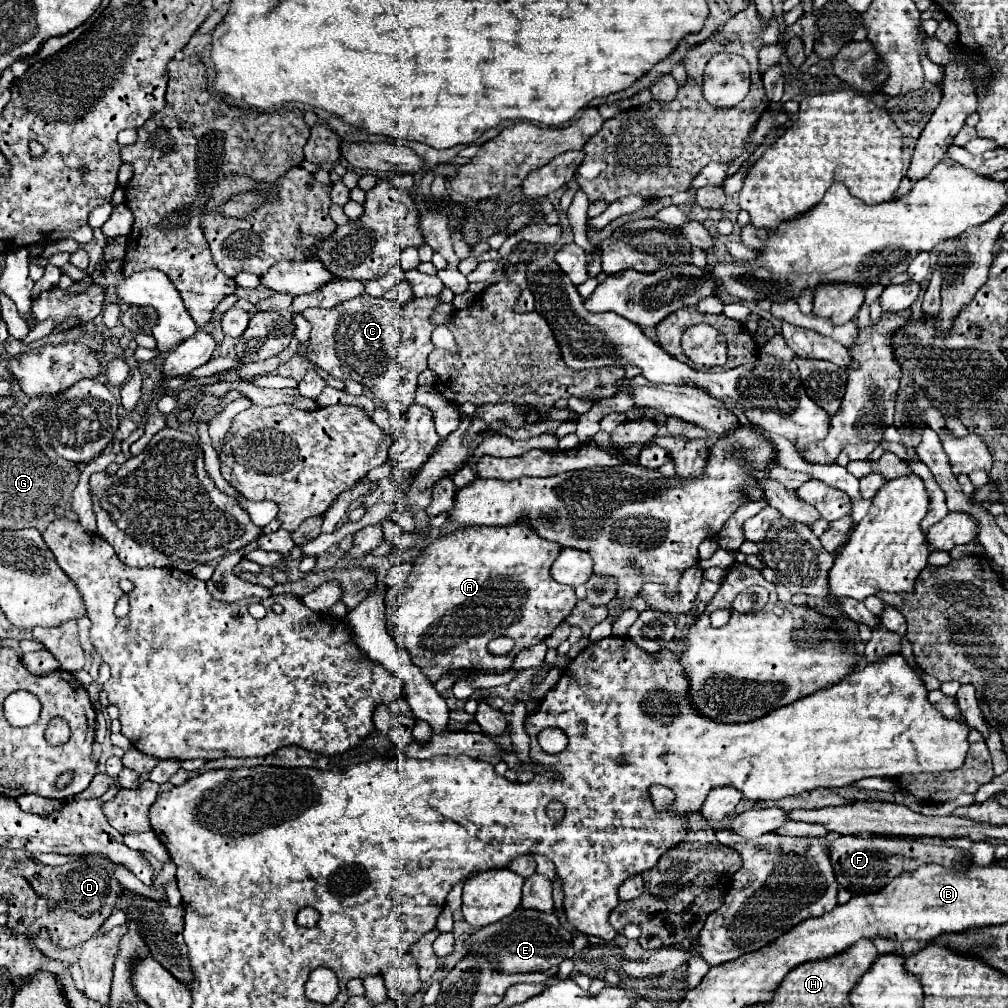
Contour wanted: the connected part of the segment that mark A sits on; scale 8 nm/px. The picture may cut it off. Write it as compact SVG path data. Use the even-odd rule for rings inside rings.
M526 522L508 526L468 526L446 534L422 548L406 582L386 590L390 630L400 648L408 648L412 662L422 668L430 682L436 682L442 674L450 674L458 668L500 674L510 668L520 650L544 642L578 602L574 588L558 584L550 576L550 566L560 550L560 544L536 536ZM498 636L514 640L514 648L504 656L492 656L486 648L488 642Z

